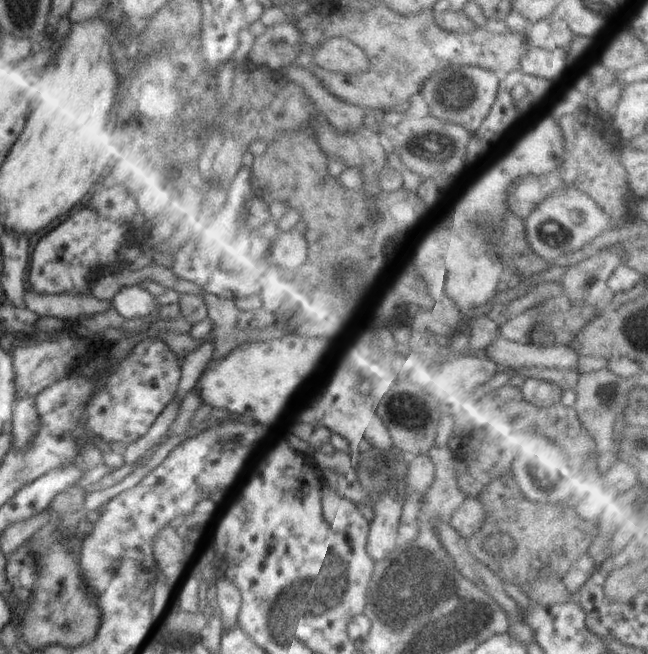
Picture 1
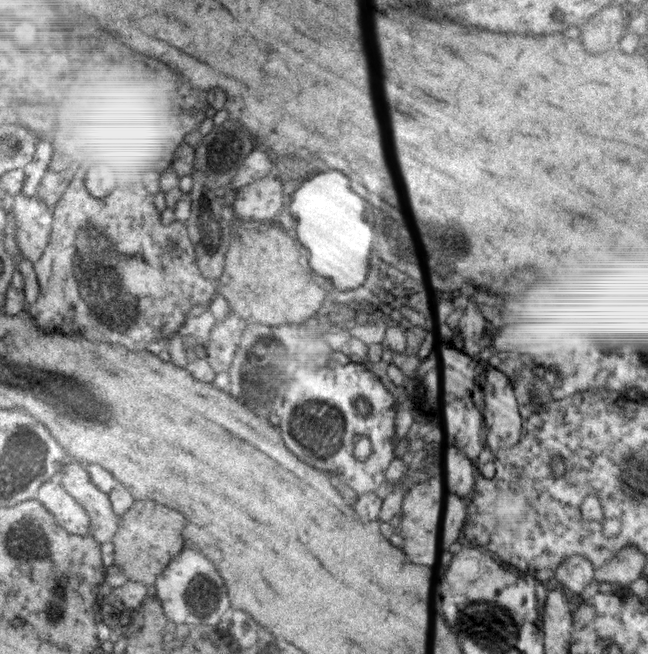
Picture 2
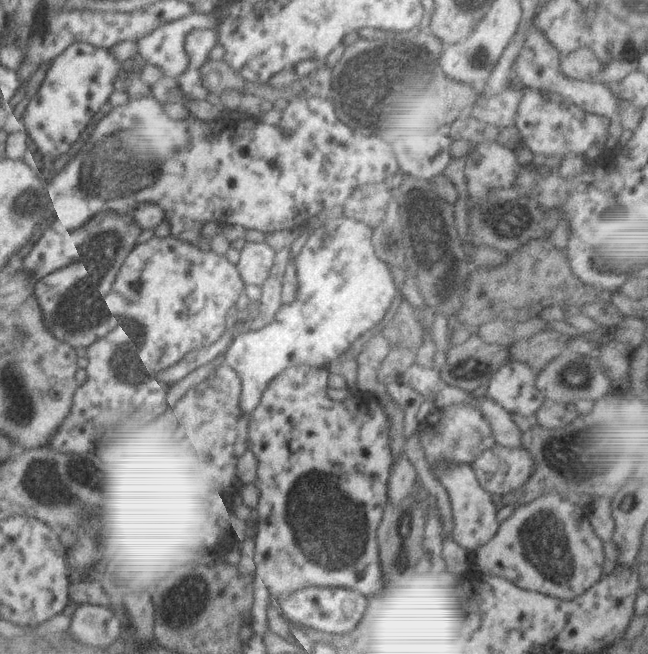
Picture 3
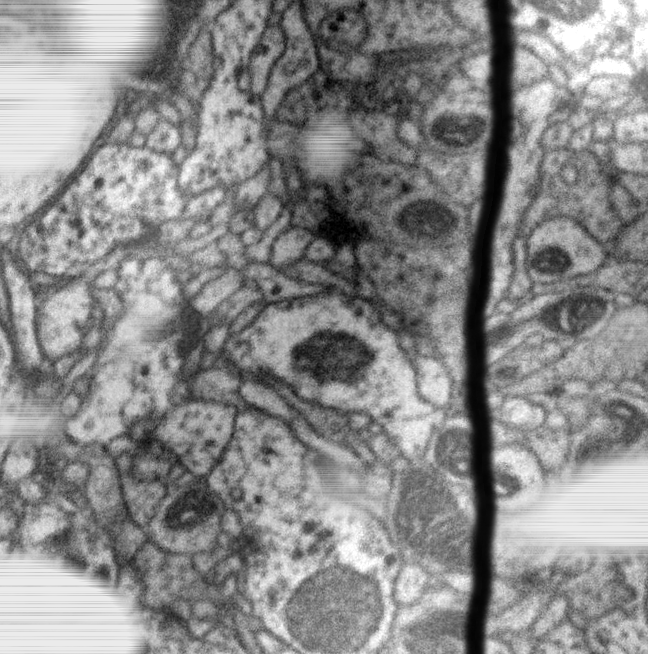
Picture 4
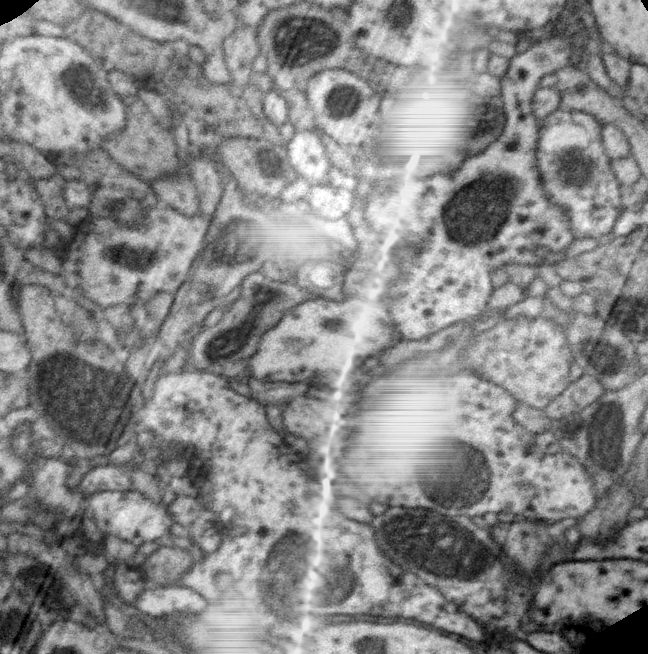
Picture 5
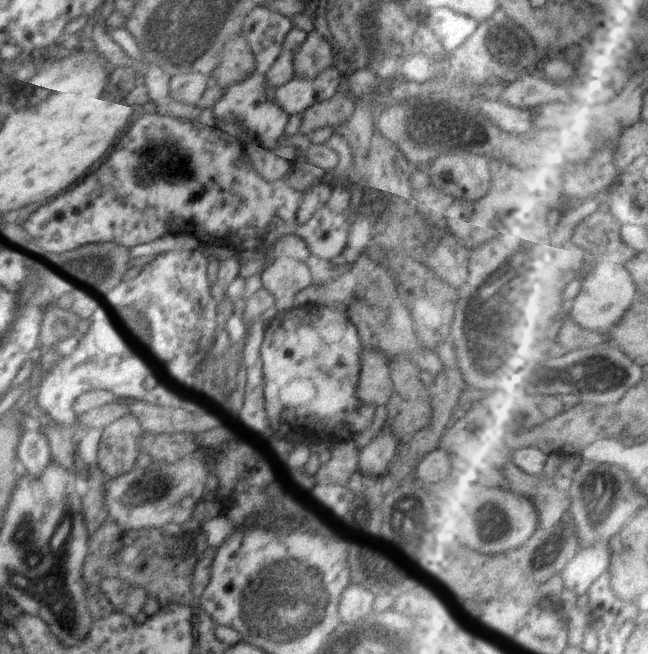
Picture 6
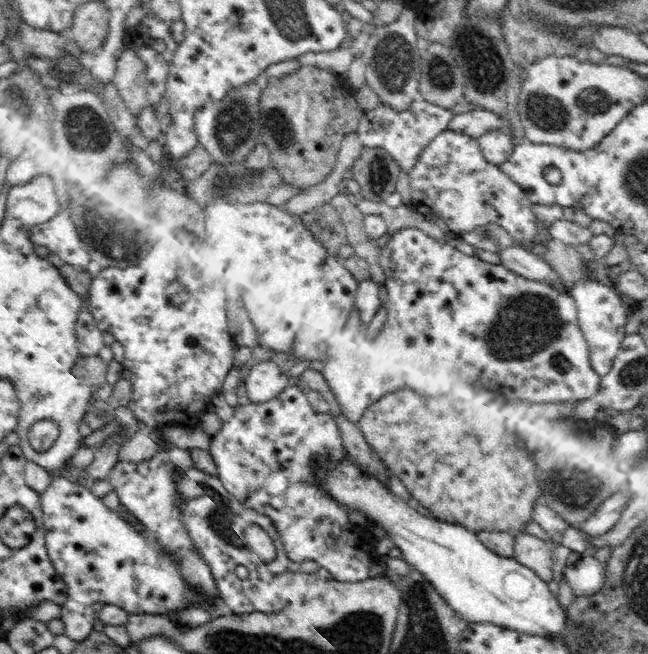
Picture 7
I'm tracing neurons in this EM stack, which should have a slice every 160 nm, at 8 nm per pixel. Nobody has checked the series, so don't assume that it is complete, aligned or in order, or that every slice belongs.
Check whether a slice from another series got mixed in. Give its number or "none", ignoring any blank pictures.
2

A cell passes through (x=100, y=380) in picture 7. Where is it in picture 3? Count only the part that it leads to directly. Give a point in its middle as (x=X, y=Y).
(x=217, y=74)

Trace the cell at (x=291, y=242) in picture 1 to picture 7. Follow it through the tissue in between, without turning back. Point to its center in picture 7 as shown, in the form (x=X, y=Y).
(x=265, y=380)

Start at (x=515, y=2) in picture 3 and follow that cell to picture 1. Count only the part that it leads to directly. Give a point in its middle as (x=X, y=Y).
(x=544, y=64)

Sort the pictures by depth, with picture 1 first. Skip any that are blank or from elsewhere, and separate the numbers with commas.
1, 4, 6, 5, 3, 7

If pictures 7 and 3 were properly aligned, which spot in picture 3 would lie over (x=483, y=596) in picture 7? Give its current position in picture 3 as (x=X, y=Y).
(x=80, y=537)

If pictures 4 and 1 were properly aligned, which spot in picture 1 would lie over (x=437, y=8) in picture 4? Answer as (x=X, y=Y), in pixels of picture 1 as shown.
(x=421, y=32)

